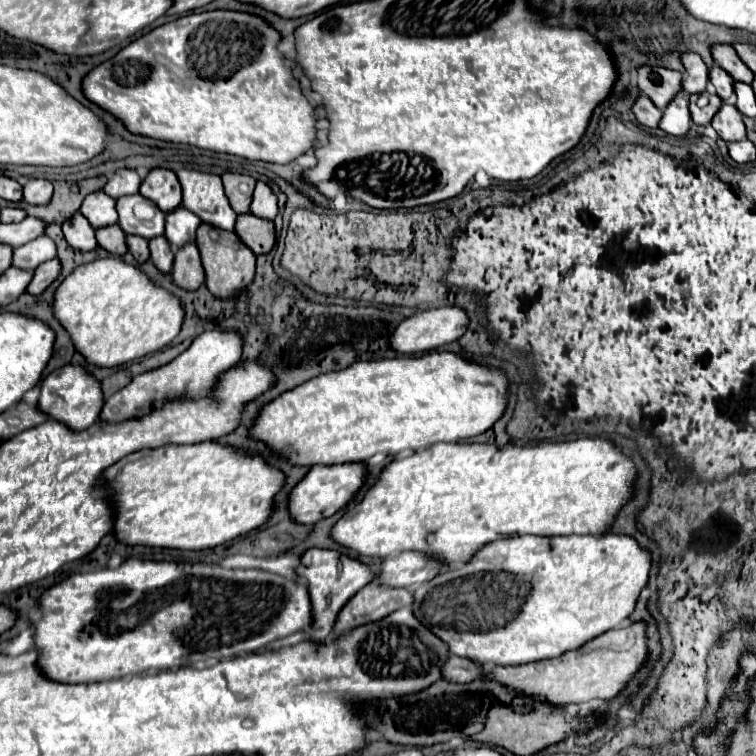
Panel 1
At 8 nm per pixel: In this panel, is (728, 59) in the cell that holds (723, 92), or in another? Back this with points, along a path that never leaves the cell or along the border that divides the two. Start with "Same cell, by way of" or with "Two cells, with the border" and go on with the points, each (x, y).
Two cells, with the border (715, 65), (724, 68), (724, 70), (726, 70), (726, 72), (728, 72), (728, 74), (730, 74), (732, 78), (734, 78), (735, 82)

